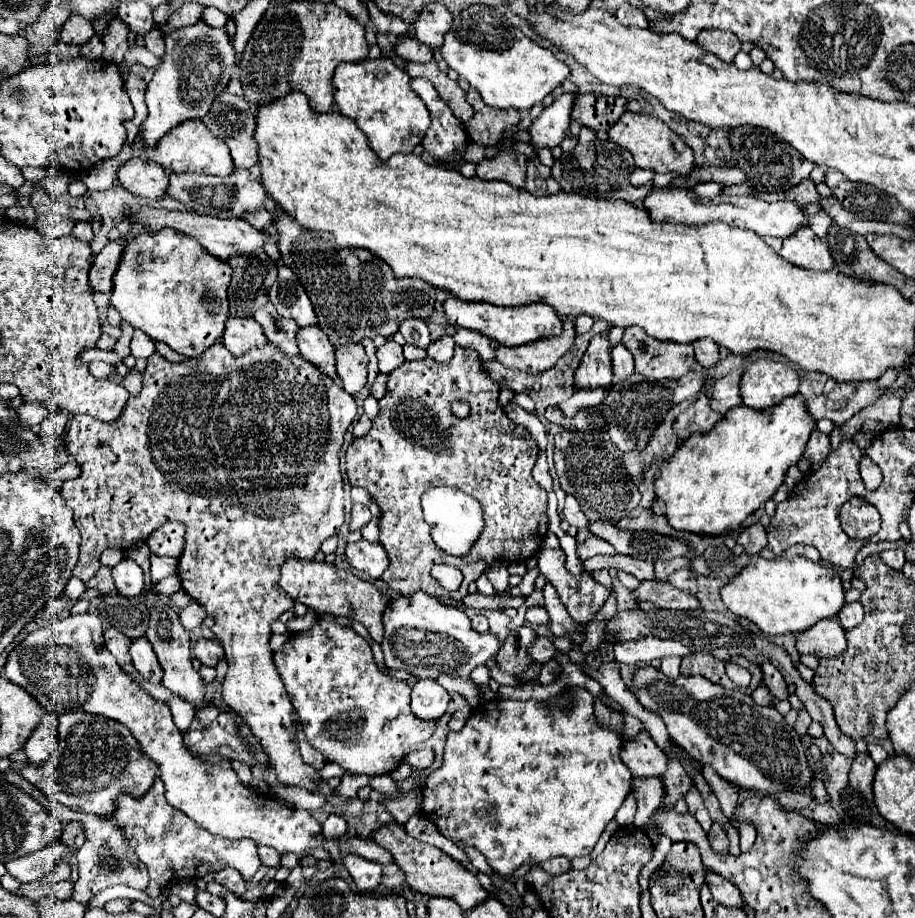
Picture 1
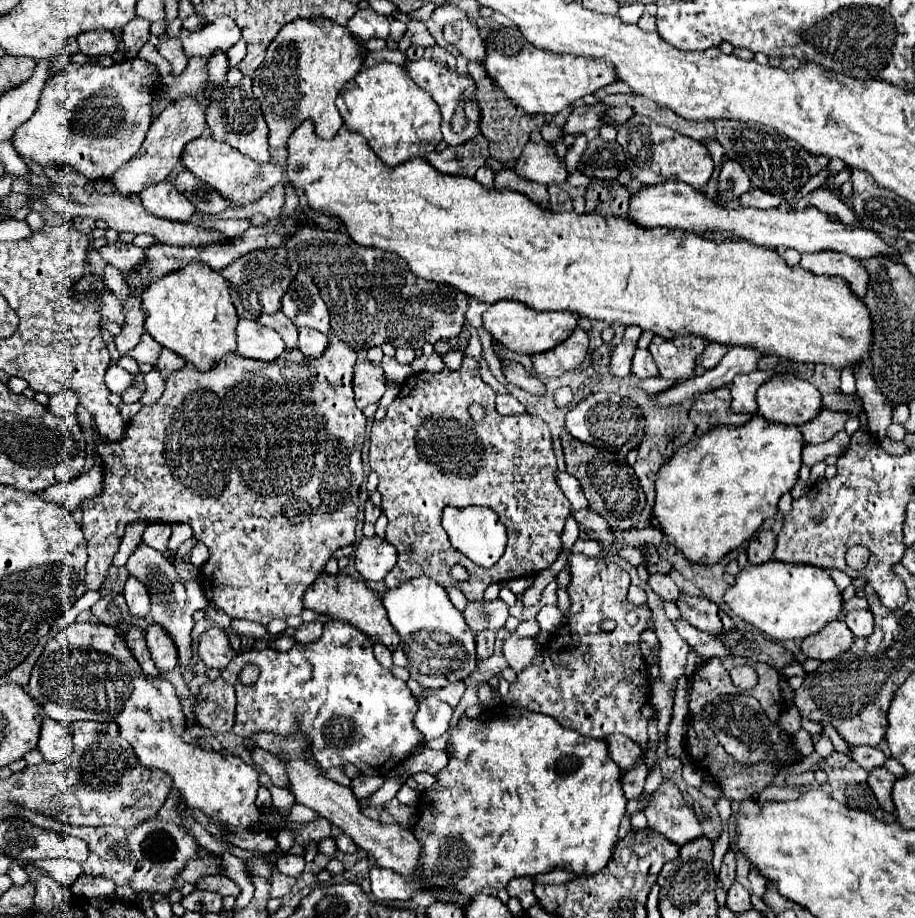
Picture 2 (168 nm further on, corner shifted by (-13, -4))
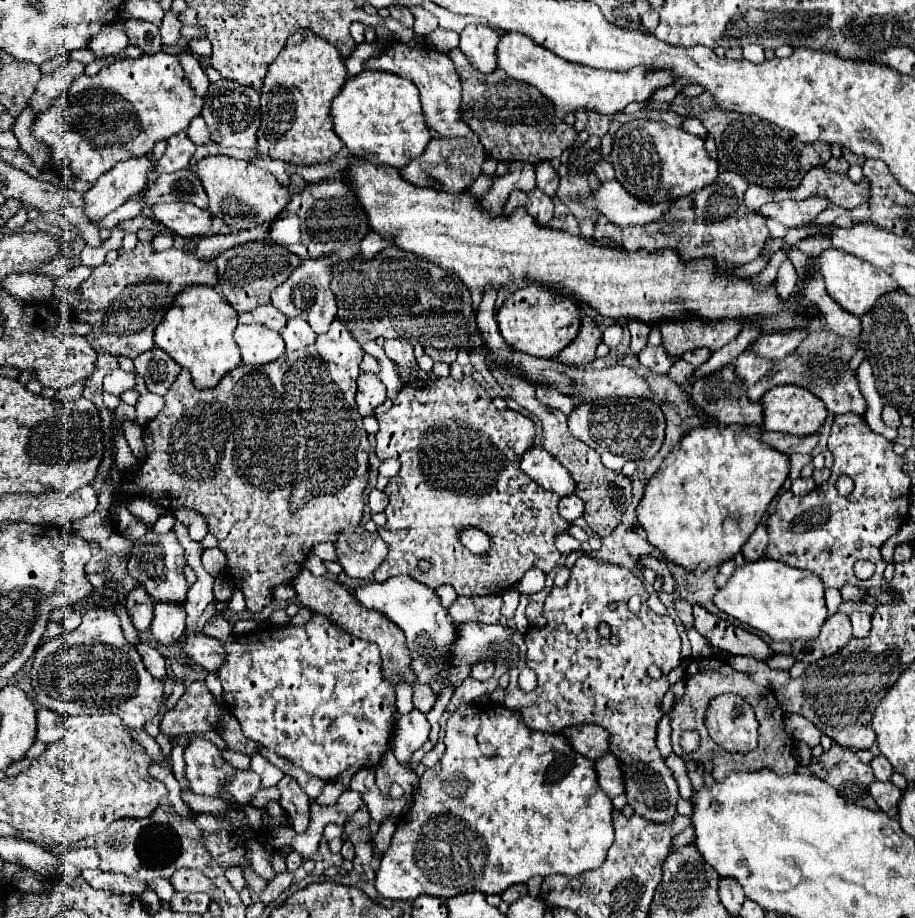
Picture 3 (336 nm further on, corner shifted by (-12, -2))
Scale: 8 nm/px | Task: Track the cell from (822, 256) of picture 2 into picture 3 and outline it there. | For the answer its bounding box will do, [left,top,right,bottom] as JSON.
[817,249,899,317]

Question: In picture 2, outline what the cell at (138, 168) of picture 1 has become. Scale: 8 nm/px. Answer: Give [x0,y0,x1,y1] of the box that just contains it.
[138,179,196,221]

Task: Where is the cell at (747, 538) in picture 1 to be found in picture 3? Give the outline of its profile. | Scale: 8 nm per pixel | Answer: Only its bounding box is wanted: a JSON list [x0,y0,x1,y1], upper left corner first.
[741,525,767,561]

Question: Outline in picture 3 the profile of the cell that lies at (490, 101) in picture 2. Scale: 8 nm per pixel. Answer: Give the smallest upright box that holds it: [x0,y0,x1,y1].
[449,49,577,163]

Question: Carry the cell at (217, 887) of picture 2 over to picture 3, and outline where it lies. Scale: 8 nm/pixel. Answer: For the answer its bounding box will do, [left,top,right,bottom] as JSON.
[169,869,213,893]

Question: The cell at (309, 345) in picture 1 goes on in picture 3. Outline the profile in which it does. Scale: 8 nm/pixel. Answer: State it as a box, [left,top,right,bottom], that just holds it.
[281,319,315,349]

